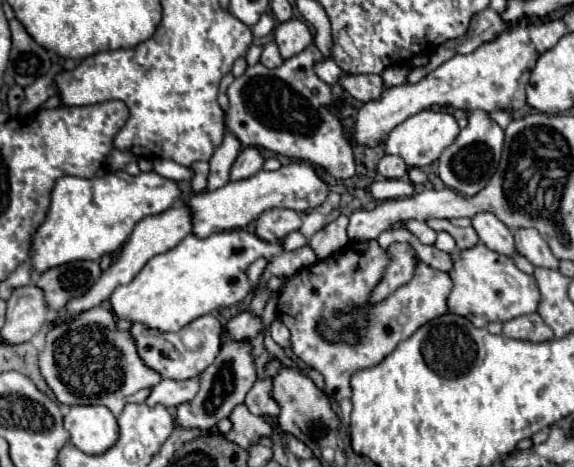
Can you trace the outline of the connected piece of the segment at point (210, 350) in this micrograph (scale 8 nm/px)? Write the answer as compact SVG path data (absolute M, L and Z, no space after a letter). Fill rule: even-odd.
M205 315L205 317L199 317L193 323L189 323L179 333L163 333L159 329L145 327L143 323L133 323L131 333L133 333L133 339L137 341L137 349L141 353L141 359L151 369L161 373L163 379L183 381L183 379L191 379L191 377L201 375L215 361L215 357L221 349L223 325L221 325L221 321L217 321L217 317Z

